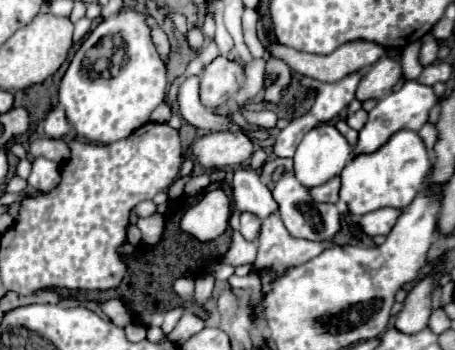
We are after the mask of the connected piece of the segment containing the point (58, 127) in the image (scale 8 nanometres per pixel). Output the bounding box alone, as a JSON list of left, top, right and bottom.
[44,105,72,139]

